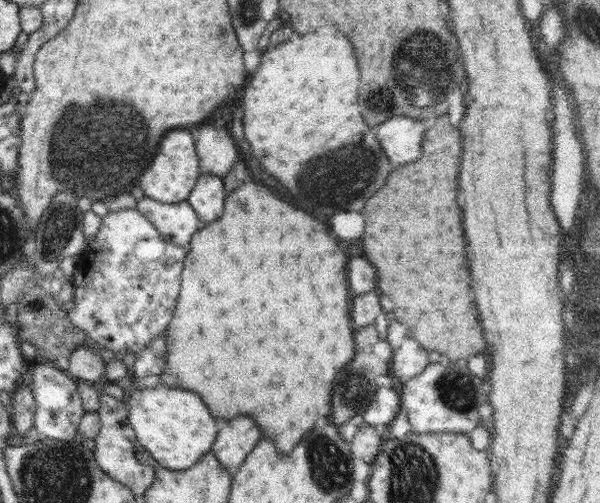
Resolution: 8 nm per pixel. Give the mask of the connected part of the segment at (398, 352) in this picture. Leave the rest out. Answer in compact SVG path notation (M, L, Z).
M404 339L402 345L392 352L389 360L390 374L402 381L422 373L430 363L429 351L420 347L420 343L414 339Z

